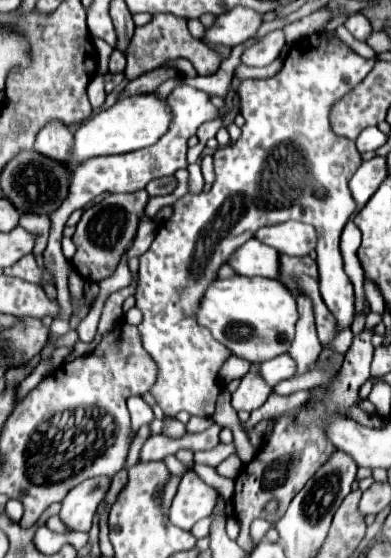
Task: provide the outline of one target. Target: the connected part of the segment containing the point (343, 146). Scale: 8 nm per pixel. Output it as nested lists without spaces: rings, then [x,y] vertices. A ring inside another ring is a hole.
[[[323,30],[319,34],[311,34],[305,40],[297,42],[291,48],[291,52],[287,54],[287,58],[283,62],[283,68],[275,76],[261,78],[261,80],[249,80],[249,78],[247,80],[241,80],[241,84],[239,84],[239,102],[241,102],[241,114],[247,120],[245,126],[241,128],[241,138],[233,146],[217,148],[217,152],[213,154],[213,158],[215,158],[215,182],[213,182],[211,190],[209,192],[201,192],[201,194],[185,194],[183,198],[179,198],[173,204],[173,216],[169,218],[169,222],[161,224],[157,228],[157,236],[155,236],[151,248],[141,256],[141,264],[139,264],[139,286],[137,286],[137,292],[135,292],[137,308],[141,308],[141,312],[143,312],[143,322],[139,324],[139,332],[141,332],[141,340],[143,340],[145,350],[151,354],[151,358],[159,366],[159,376],[157,376],[157,382],[153,384],[153,388],[151,388],[151,396],[157,400],[157,404],[161,406],[161,410],[165,412],[165,416],[171,416],[173,418],[181,410],[189,412],[191,416],[207,416],[207,418],[213,416],[215,402],[217,402],[217,398],[221,394],[219,370],[225,364],[225,360],[231,356],[231,350],[227,346],[223,346],[219,340],[215,340],[205,326],[197,324],[197,318],[195,318],[197,316],[197,308],[201,304],[201,298],[203,298],[205,290],[217,278],[219,268],[227,262],[229,254],[233,254],[239,246],[243,246],[249,238],[253,238],[255,232],[261,226],[273,226],[273,224],[281,224],[281,222],[287,222],[287,220],[297,220],[297,222],[305,222],[305,224],[311,224],[311,226],[317,228],[317,236],[319,236],[319,244],[317,244],[317,266],[319,266],[321,298],[327,304],[327,308],[331,310],[331,314],[337,318],[339,328],[345,328],[345,326],[349,326],[353,322],[353,312],[355,312],[355,306],[353,306],[353,286],[351,286],[351,282],[349,282],[349,278],[347,278],[347,274],[343,270],[343,258],[341,258],[341,250],[339,250],[339,236],[341,236],[343,226],[347,224],[347,220],[353,216],[353,212],[357,208],[357,204],[355,204],[355,200],[353,200],[353,196],[349,192],[349,180],[355,174],[355,170],[361,166],[363,158],[357,152],[353,140],[339,138],[337,134],[333,134],[333,130],[329,126],[329,110],[331,110],[331,106],[333,106],[333,102],[337,98],[345,96],[345,92],[349,92],[357,82],[361,82],[371,72],[373,64],[375,62],[369,62],[369,60],[361,58],[357,52],[353,52],[353,48],[349,48],[345,42],[341,42],[339,36],[335,34],[335,30]]]

